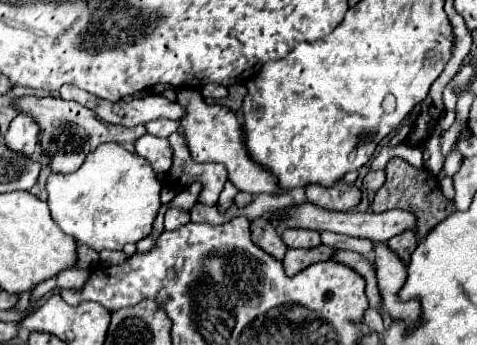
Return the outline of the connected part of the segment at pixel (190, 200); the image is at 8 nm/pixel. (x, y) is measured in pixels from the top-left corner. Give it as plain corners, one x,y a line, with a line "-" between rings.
181,191
181,193
177,193
177,195
173,197
171,207
183,209
183,211
191,211
195,203
197,203
197,195
193,195
193,193
189,193
189,191

